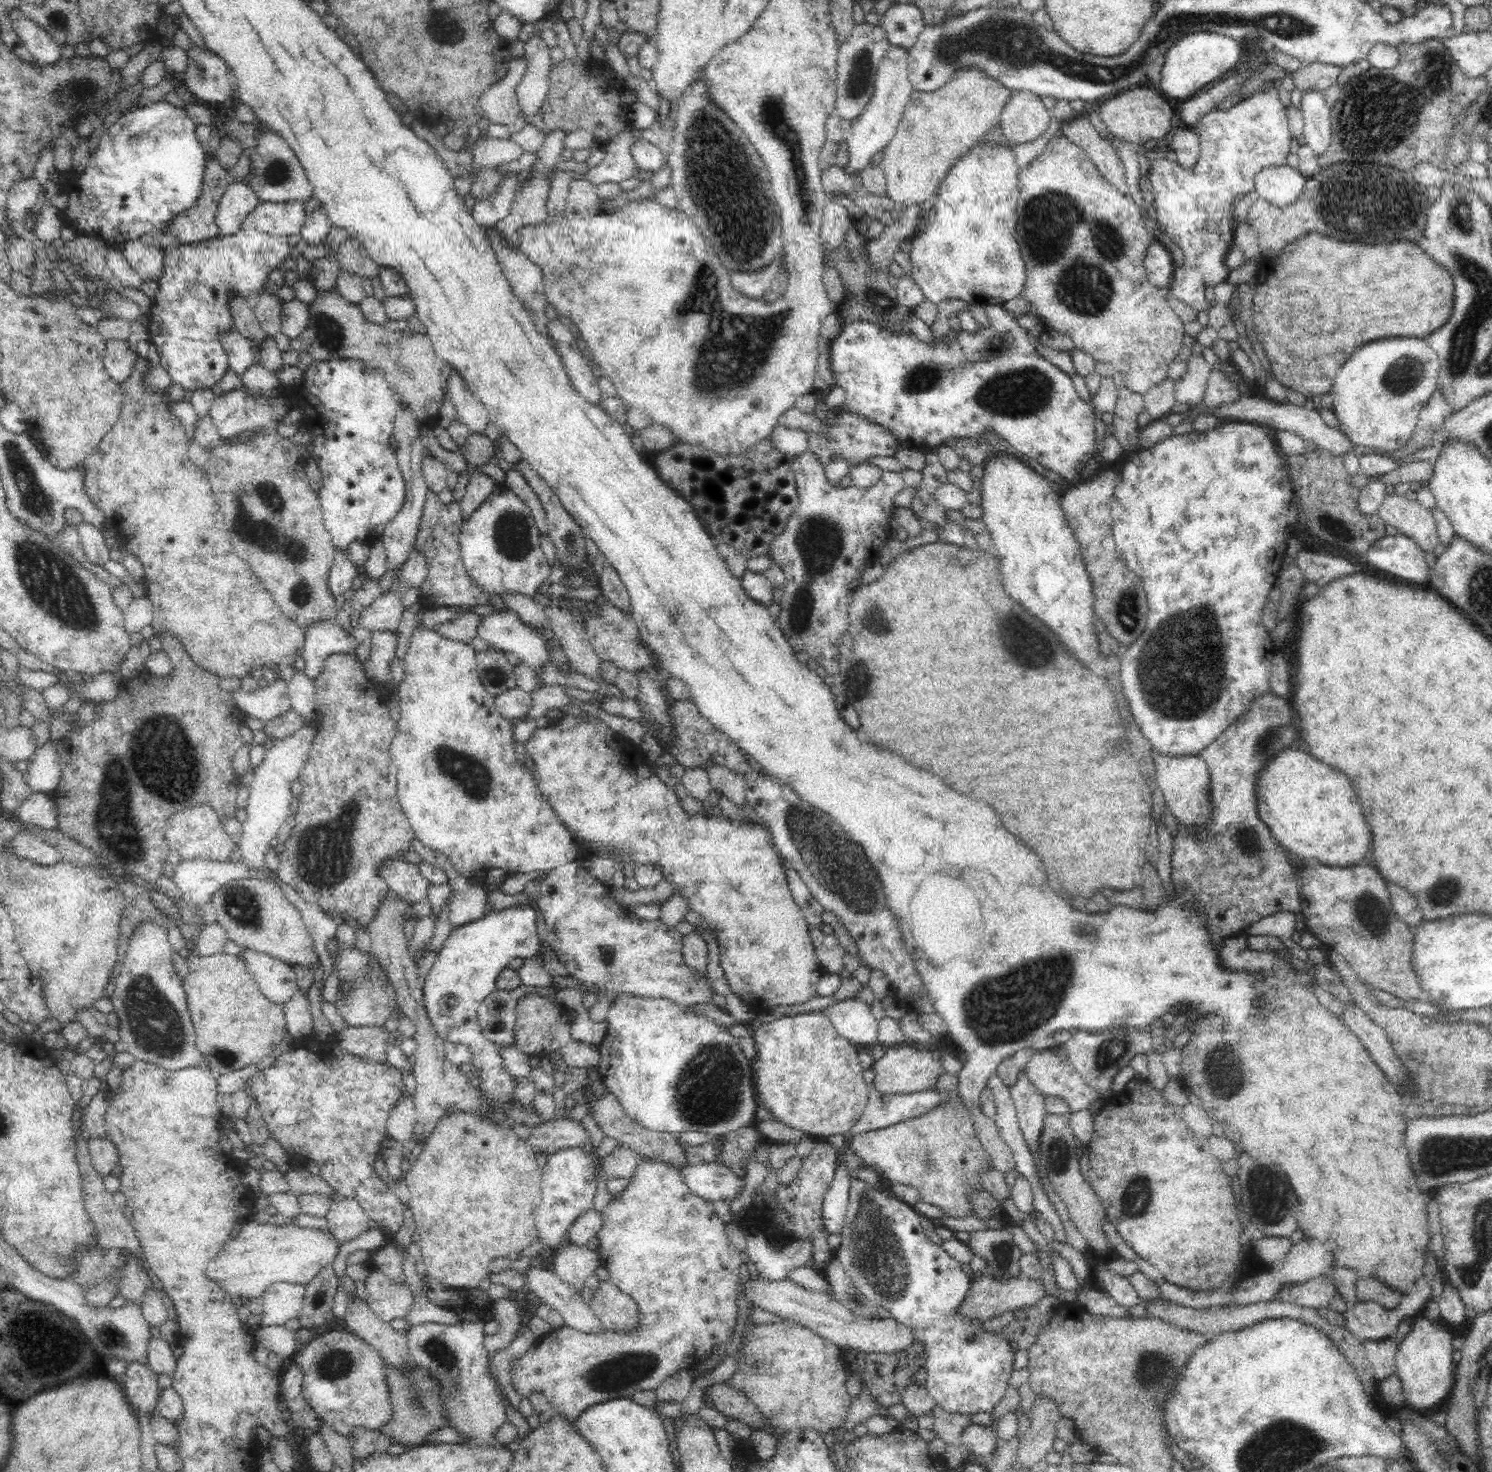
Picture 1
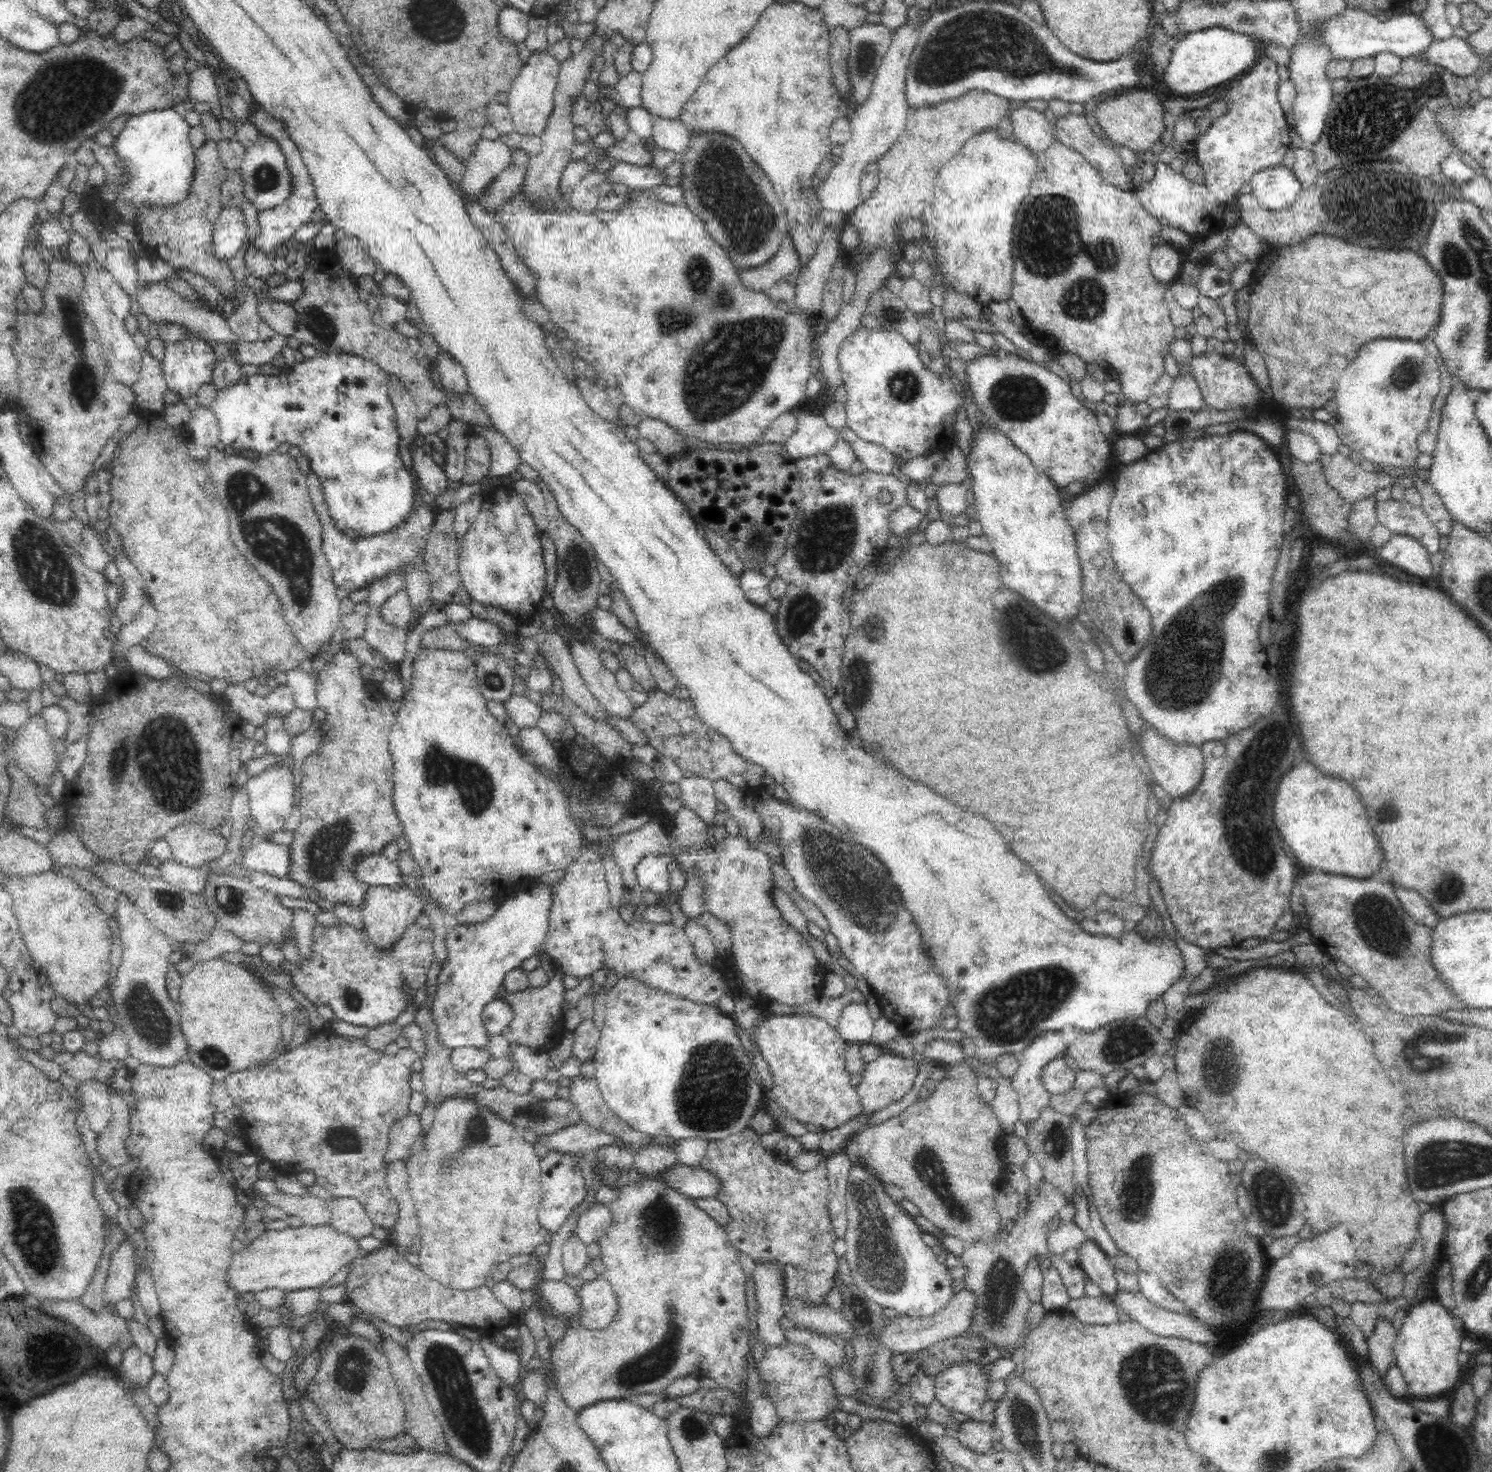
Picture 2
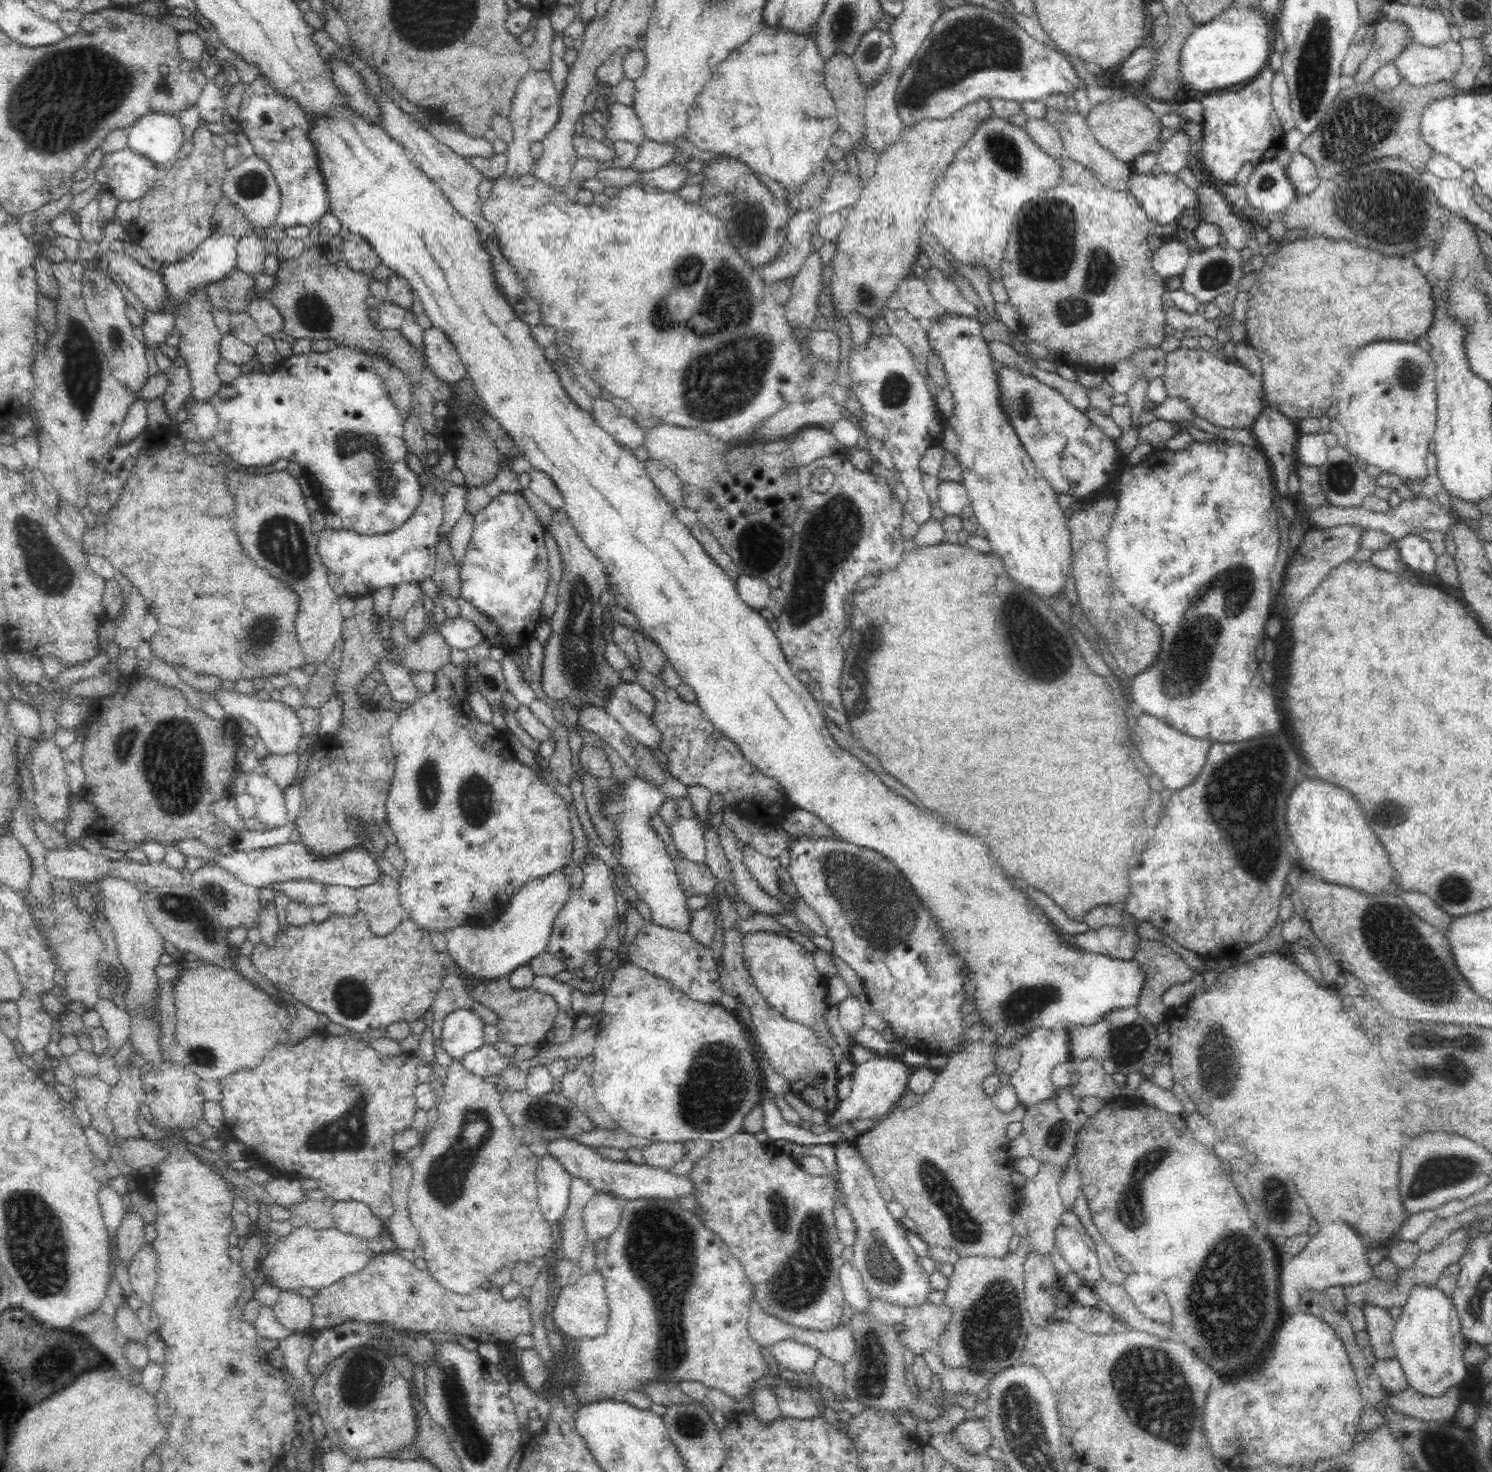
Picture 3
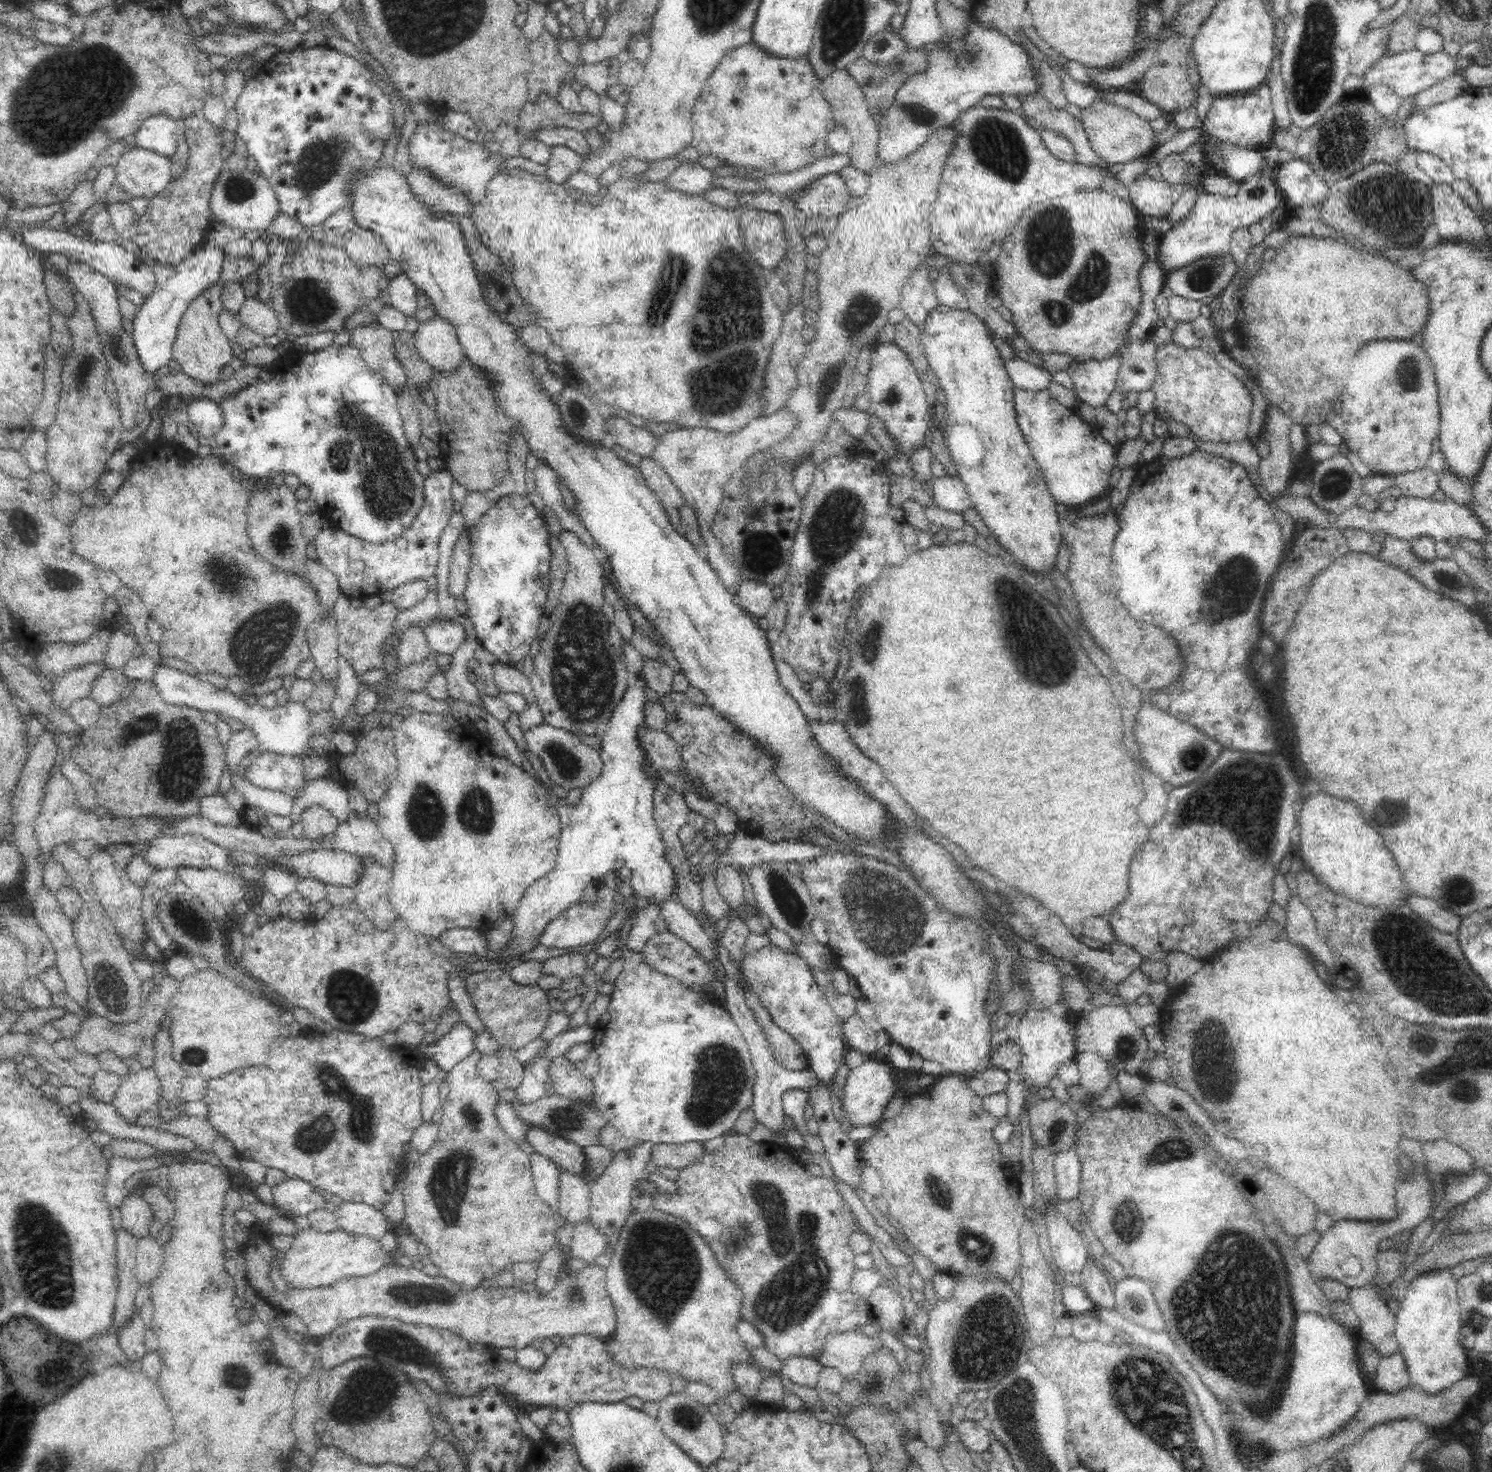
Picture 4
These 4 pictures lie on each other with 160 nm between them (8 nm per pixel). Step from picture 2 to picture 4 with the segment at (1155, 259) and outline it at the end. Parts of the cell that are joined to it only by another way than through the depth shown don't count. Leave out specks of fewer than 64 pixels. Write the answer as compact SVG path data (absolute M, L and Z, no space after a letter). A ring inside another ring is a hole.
M1268 167L1263 175L1250 175L1240 182L1239 190L1234 196L1218 196L1212 193L1197 193L1195 202L1188 216L1171 226L1168 232L1162 234L1158 243L1157 258L1164 270L1182 268L1199 258L1225 257L1231 254L1231 234L1254 222L1268 216L1280 204L1280 192L1274 183L1273 170Z

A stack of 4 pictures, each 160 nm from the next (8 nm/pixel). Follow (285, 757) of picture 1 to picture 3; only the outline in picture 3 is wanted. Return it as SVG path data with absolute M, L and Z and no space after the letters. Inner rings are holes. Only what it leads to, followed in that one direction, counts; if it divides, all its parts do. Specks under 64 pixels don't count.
M257 772L246 775L248 793L256 802L256 818L268 829L284 827L289 821L285 796L275 781Z

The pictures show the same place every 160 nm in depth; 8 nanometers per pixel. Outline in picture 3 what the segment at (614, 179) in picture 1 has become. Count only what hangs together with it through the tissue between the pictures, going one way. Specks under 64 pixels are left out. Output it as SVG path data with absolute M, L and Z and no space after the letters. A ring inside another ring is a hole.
M672 162L661 166L656 170L640 173L638 182L642 182L644 185L649 185L650 187L654 187L662 191L679 192L688 186L686 182L691 175L692 174L686 169L685 165L683 166L680 163Z

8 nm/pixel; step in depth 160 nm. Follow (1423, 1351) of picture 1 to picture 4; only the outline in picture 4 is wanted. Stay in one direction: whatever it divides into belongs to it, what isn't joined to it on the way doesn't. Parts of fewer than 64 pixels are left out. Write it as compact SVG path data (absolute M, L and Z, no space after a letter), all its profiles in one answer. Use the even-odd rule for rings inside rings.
M1450 1268L1429 1271L1414 1278L1402 1295L1395 1314L1395 1337L1412 1383L1434 1394L1469 1376L1472 1356L1461 1345L1461 1308L1457 1281Z

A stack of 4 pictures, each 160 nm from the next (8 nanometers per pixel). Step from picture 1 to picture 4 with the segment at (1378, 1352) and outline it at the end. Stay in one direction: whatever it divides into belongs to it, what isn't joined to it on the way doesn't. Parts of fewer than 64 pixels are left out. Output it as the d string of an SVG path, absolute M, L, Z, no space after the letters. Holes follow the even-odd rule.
M1372 1283L1350 1289L1347 1301L1360 1320L1359 1328L1355 1331L1358 1338L1373 1344L1382 1358L1399 1350L1395 1337L1395 1315Z

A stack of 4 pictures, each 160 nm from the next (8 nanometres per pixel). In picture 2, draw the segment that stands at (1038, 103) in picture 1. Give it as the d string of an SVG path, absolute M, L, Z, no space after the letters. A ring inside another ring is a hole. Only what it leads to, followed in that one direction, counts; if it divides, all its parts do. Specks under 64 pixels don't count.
M1022 106L1009 113L1012 119L1013 137L1032 152L1043 153L1056 141L1054 128L1050 126L1044 113Z

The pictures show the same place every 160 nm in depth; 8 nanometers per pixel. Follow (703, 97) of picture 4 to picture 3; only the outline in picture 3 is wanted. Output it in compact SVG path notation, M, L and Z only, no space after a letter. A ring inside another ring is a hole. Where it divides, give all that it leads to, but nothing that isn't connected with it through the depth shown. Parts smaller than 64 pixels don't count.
M762 22L760 28L752 36L749 36L749 39L744 44L741 44L734 52L731 52L728 58L714 69L710 80L698 94L694 104L687 110L688 130L685 134L686 139L702 151L710 151L736 159L736 161L746 164L753 173L766 174L768 178L772 178L783 188L792 191L796 186L802 185L810 177L810 174L824 163L826 151L833 145L831 142L832 135L839 129L835 105L828 89L824 86L824 78L825 64L820 59L820 55L818 55L818 47L816 47L813 32L808 34L808 36L796 35L796 33L790 33L784 31L784 29L766 27Z

